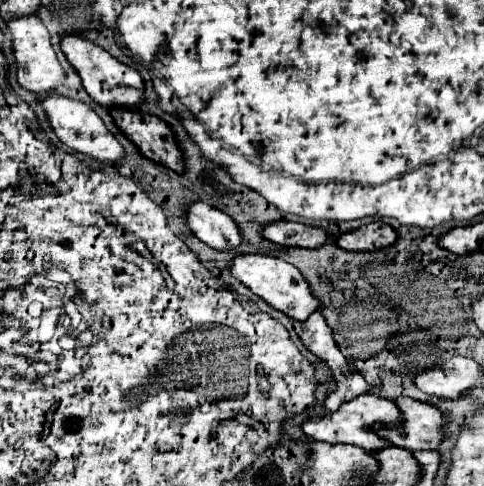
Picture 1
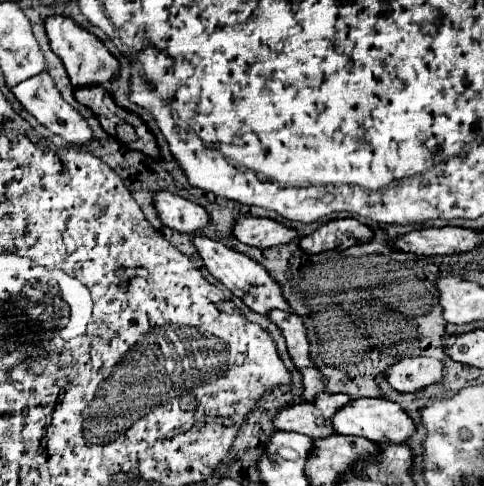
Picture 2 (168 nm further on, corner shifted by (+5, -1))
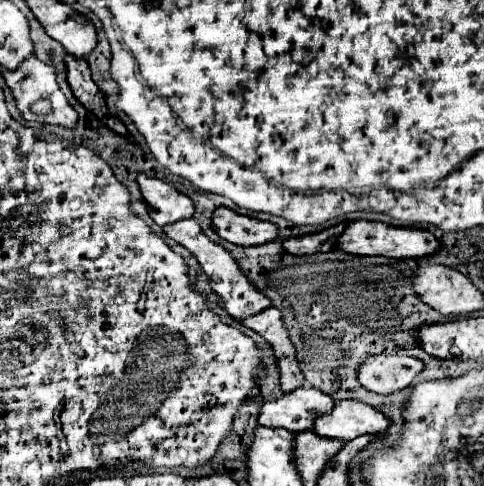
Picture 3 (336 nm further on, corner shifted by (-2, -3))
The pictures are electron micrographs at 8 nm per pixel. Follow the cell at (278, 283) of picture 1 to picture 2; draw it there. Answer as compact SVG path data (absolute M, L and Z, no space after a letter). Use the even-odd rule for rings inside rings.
M197 236L193 238L193 244L197 246L203 262L205 262L205 268L219 280L223 282L235 296L239 296L251 310L259 312L259 314L269 314L271 310L285 310L285 312L293 312L293 308L289 306L289 302L285 300L283 296L283 286L259 264L255 262L253 258L241 254L241 252L235 252L231 248L227 248L225 244L221 242L215 242L207 236Z

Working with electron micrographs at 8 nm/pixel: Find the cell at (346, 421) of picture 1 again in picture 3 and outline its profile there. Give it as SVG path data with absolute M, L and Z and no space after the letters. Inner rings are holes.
M298 388L278 400L264 402L258 414L258 424L268 428L288 428L290 432L312 430L312 420L334 408L334 400L320 392Z

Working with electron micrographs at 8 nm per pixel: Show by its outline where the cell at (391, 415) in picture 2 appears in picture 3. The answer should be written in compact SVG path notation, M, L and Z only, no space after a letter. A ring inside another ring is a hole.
M340 400L330 414L314 420L314 434L348 442L362 434L376 434L388 428L388 418L376 408L358 400Z

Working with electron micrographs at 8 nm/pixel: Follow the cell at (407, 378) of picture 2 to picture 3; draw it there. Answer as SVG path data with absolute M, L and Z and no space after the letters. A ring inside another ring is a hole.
M368 356L358 368L362 388L376 394L400 392L424 370L424 364L408 356Z

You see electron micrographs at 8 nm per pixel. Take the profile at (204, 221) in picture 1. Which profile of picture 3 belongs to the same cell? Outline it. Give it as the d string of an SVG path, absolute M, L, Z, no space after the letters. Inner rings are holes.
M138 174L136 182L140 186L142 200L150 206L150 216L158 226L192 218L192 200L186 194L180 194L172 184L148 178L146 174Z

